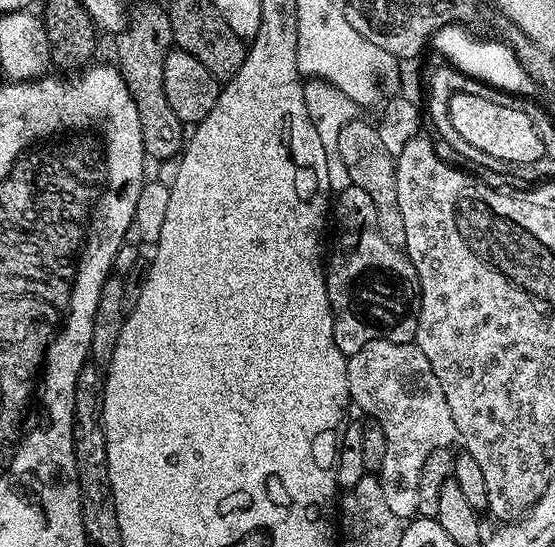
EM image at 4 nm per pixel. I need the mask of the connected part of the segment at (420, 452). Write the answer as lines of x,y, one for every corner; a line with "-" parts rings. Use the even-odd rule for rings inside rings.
374,340
361,346
357,354
347,357
347,377
354,407
367,412
363,414
370,419
381,422
381,430
385,430
385,462
377,473
381,490
385,493
385,503
399,521
410,521
417,513
417,486
421,486
421,470
429,454
433,454
433,450
451,448
457,440
453,414
449,414
449,402
445,402
445,390
441,390
441,382
437,382
437,374
433,374
429,358
425,358
413,342
398,344

